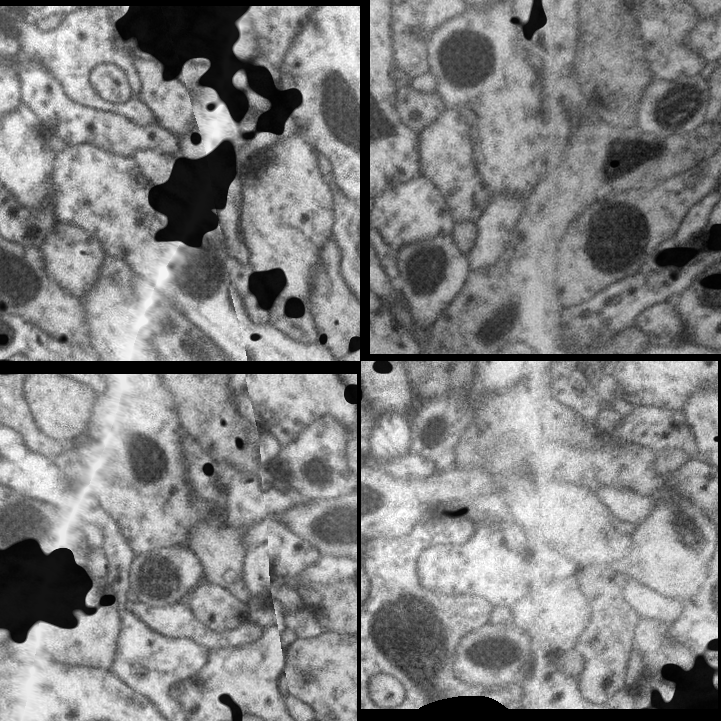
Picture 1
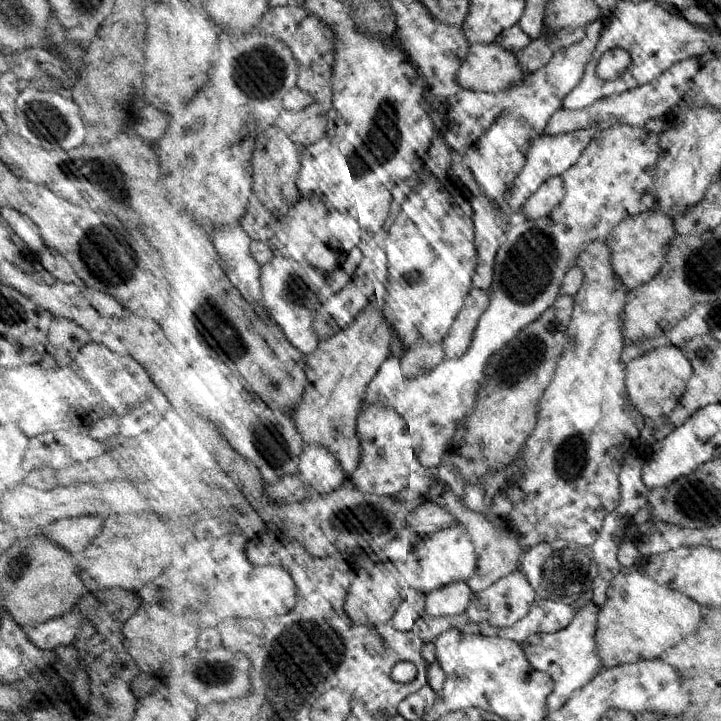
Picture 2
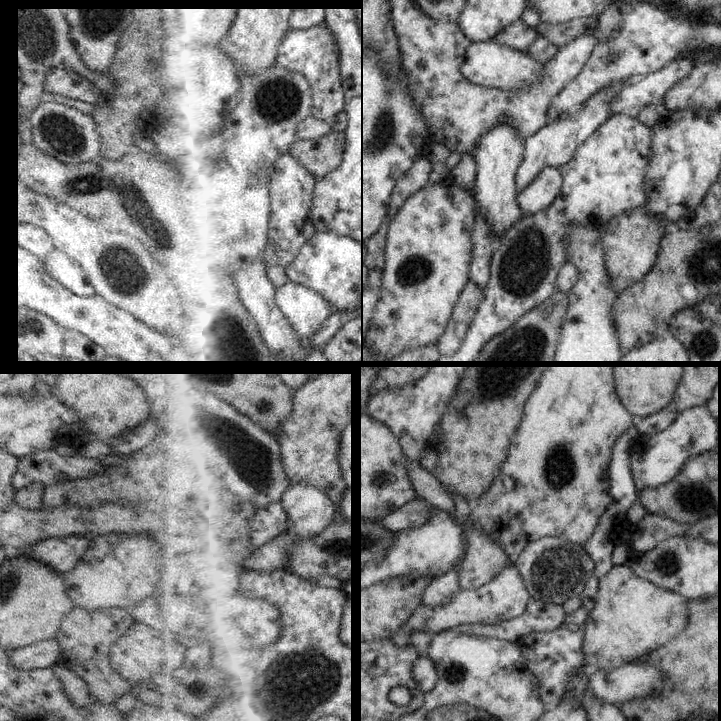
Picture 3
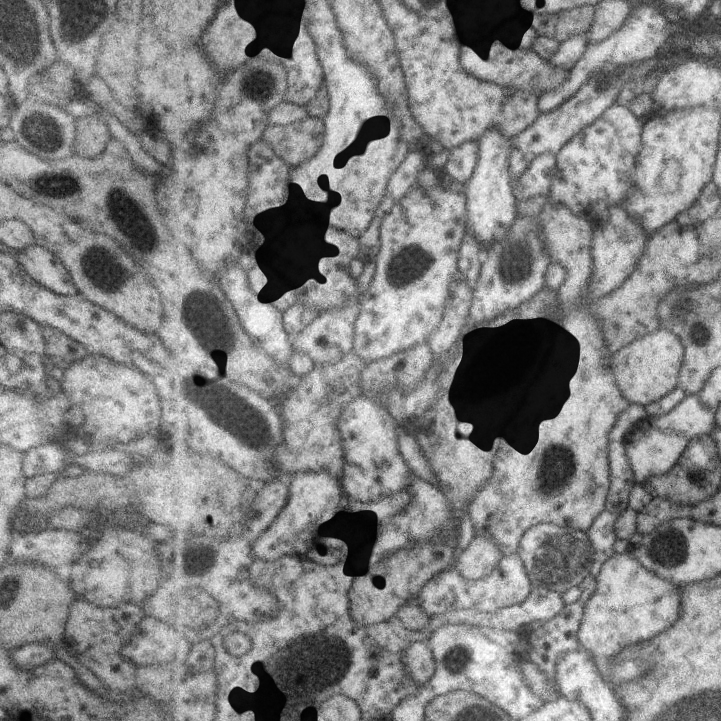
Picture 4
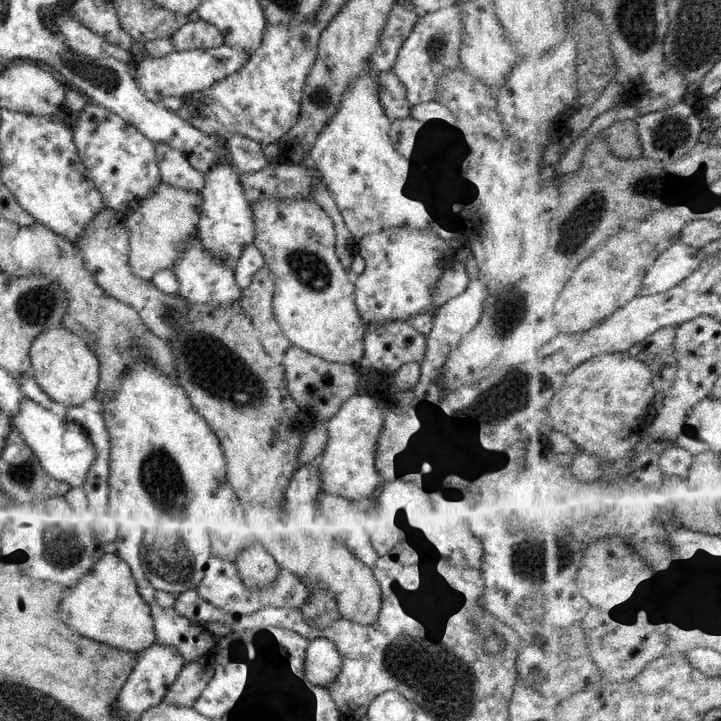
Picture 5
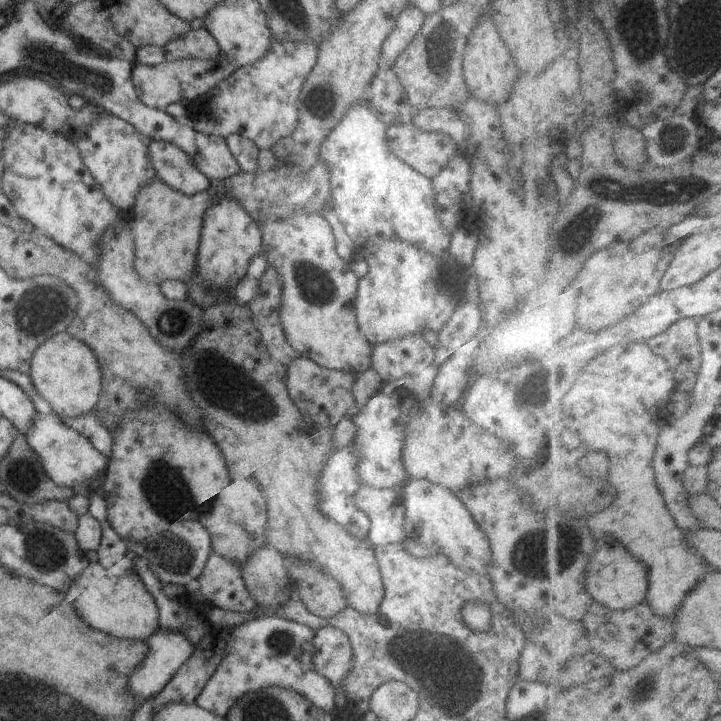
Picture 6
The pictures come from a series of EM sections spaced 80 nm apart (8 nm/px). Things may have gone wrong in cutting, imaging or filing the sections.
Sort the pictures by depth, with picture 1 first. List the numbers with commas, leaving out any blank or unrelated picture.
1, 2, 3, 4, 5, 6

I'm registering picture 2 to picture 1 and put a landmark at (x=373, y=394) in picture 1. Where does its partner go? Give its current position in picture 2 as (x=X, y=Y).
(x=342, y=417)

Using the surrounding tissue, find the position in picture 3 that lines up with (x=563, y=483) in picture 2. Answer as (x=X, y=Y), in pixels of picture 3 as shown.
(x=558, y=483)

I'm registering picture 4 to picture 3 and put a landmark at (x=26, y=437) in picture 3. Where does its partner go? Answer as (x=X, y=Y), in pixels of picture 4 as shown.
(x=37, y=430)

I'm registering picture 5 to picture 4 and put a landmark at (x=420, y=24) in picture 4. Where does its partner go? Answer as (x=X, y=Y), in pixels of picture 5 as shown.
(x=291, y=24)

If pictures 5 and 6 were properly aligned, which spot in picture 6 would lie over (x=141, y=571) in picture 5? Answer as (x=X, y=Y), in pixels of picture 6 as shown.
(x=142, y=565)

